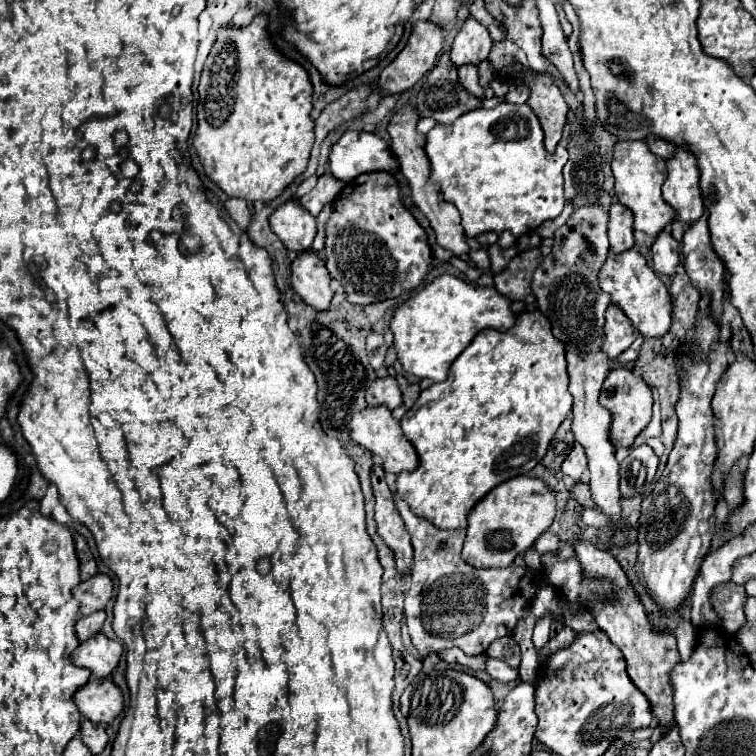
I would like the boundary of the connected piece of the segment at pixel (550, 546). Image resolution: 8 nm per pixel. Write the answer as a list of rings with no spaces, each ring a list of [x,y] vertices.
[[[543,533],[535,545],[533,545],[533,551],[537,551],[539,555],[543,553],[549,553],[549,551],[555,551],[557,549],[557,543],[559,543],[559,537],[553,535],[553,533]]]

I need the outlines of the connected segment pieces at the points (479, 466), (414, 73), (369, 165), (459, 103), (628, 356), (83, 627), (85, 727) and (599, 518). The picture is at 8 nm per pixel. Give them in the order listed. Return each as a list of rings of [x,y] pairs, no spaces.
[[[523,311],[517,315],[515,325],[503,333],[499,333],[495,329],[485,329],[475,335],[475,339],[467,345],[467,349],[453,361],[451,369],[449,369],[449,377],[441,383],[433,383],[429,389],[421,391],[417,403],[405,413],[405,417],[401,419],[401,429],[406,438],[415,445],[417,453],[419,453],[419,467],[411,473],[399,473],[397,475],[397,491],[401,493],[401,497],[409,503],[411,511],[417,517],[423,517],[427,521],[431,521],[433,525],[437,525],[439,529],[465,529],[467,527],[467,513],[473,509],[473,505],[483,499],[493,487],[497,487],[499,483],[513,479],[517,475],[523,475],[527,471],[531,471],[543,457],[545,451],[557,431],[557,427],[563,423],[563,419],[569,415],[571,411],[571,393],[567,391],[567,361],[565,361],[565,347],[563,343],[553,337],[549,319],[539,311]]]
[[[417,21],[413,25],[411,37],[409,37],[407,45],[403,47],[403,51],[381,71],[381,77],[377,81],[377,91],[395,95],[395,93],[403,93],[403,91],[411,89],[435,65],[441,47],[443,47],[443,31],[429,21]]]
[[[347,129],[333,145],[329,155],[331,173],[341,181],[353,181],[363,173],[397,171],[397,159],[391,155],[389,145],[375,133]]]
[[[443,53],[425,77],[415,107],[421,117],[433,117],[437,123],[449,125],[463,113],[481,107],[481,99],[473,97],[459,83],[457,67],[451,63],[449,53]]]
[[[639,335],[639,337],[635,339],[635,343],[633,343],[627,351],[623,351],[623,353],[617,357],[617,361],[619,361],[621,365],[631,365],[631,363],[639,357],[639,349],[641,349],[643,341],[645,341],[645,337],[643,337],[643,335]]]
[[[95,611],[87,617],[79,617],[75,623],[75,631],[77,631],[79,641],[85,641],[85,639],[97,635],[101,631],[103,621],[105,621],[105,611]]]
[[[83,719],[81,723],[81,729],[79,729],[79,735],[81,735],[81,741],[91,749],[93,755],[101,753],[107,745],[107,733],[105,733],[105,727],[103,725],[93,725],[93,721],[87,721]]]
[[[585,509],[583,511],[583,521],[587,525],[591,525],[591,527],[597,527],[597,529],[609,525],[609,517],[603,511],[599,511],[599,509]]]

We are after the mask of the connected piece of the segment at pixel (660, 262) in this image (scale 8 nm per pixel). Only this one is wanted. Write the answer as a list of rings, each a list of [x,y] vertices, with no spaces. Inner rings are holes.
[[[661,231],[655,237],[651,253],[653,253],[653,269],[657,273],[663,273],[663,275],[675,273],[675,267],[679,263],[679,243],[673,239],[671,233]]]

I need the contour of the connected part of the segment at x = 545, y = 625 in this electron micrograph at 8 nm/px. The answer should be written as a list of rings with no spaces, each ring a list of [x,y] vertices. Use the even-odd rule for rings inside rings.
[[[541,615],[537,619],[537,625],[535,625],[535,631],[533,631],[533,645],[535,649],[541,649],[547,641],[549,641],[549,627],[551,627],[551,615]]]

